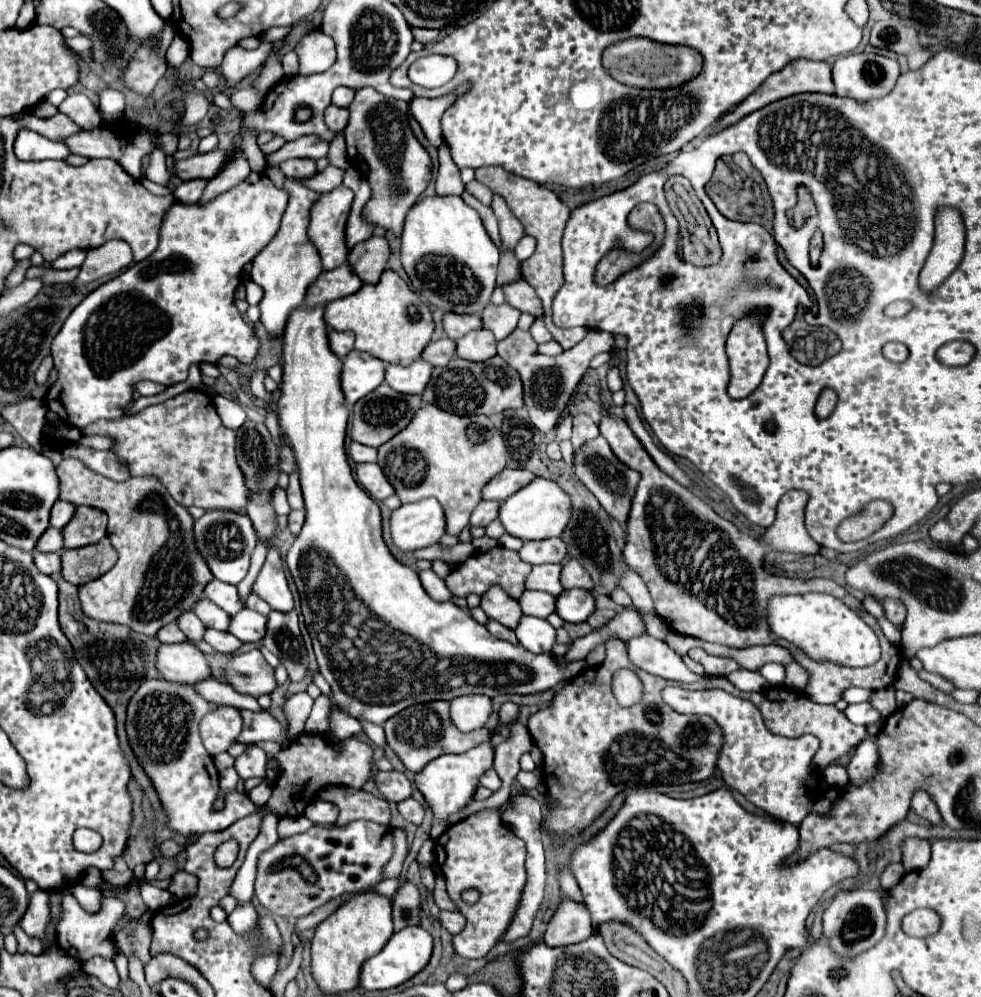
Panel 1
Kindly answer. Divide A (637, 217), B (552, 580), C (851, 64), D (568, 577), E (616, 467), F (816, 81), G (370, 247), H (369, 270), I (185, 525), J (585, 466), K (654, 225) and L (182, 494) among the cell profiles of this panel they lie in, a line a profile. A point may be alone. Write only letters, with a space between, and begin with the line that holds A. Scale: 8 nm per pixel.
A K
B
C
D
E J
F
G H
I
L

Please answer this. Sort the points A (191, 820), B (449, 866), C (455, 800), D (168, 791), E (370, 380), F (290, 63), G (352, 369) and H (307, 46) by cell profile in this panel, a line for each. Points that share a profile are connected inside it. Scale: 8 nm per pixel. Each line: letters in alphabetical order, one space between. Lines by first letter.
A D
B
C
E G
F
H

